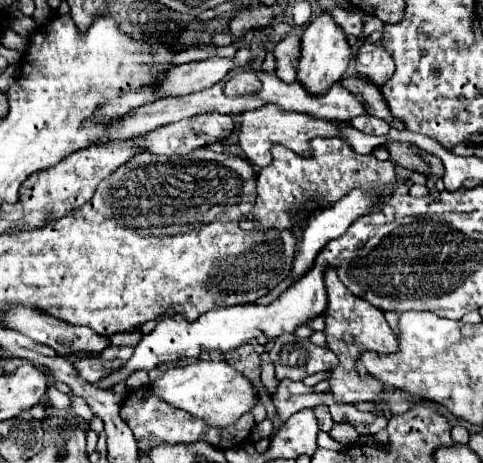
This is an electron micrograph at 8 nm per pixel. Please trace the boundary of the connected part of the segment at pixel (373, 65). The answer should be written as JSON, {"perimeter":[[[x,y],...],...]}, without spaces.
{"perimeter":[[[382,41],[364,43],[356,57],[358,73],[374,85],[384,85],[394,73],[394,59],[384,49]]]}

